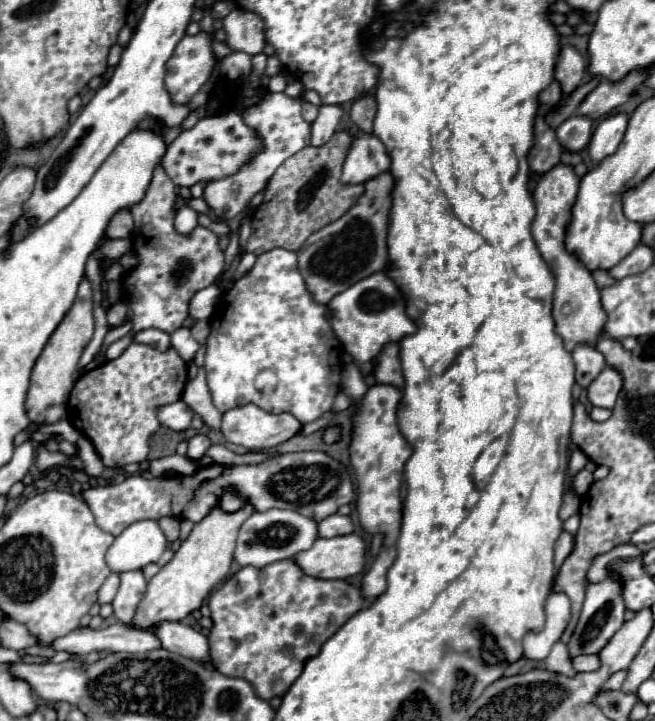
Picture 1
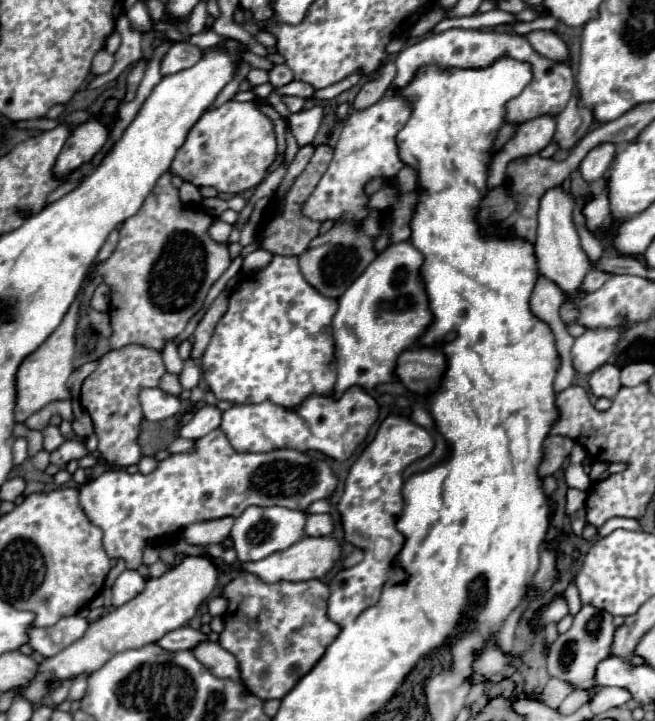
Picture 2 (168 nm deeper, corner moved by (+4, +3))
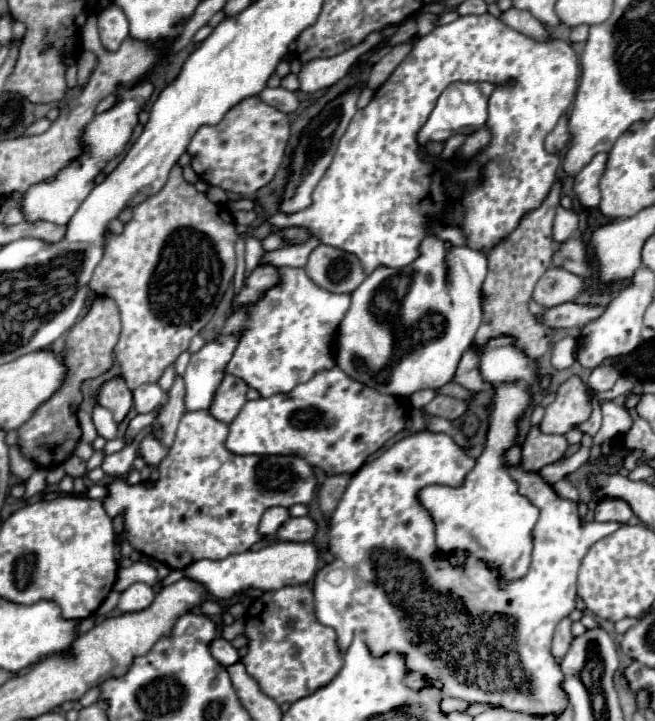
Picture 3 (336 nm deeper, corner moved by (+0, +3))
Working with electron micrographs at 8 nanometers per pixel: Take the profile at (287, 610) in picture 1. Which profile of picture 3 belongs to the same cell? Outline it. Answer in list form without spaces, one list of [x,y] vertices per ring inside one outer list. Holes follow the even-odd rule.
[[[284,586],[274,592],[264,592],[260,598],[256,598],[246,616],[246,630],[244,636],[248,640],[246,656],[242,658],[248,674],[260,684],[262,692],[276,700],[278,704],[292,704],[300,700],[300,696],[308,696],[308,692],[314,692],[320,688],[320,684],[328,684],[336,676],[342,664],[342,652],[336,642],[336,632],[324,624],[320,624],[314,616],[314,592],[310,586]]]

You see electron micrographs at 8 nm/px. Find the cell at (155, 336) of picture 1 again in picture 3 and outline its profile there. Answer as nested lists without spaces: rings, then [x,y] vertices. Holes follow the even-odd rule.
[[[176,376],[170,392],[168,392],[170,400],[164,406],[164,410],[158,416],[158,424],[162,426],[162,438],[160,442],[164,446],[170,446],[174,442],[174,434],[178,428],[180,418],[184,416],[184,396],[186,396],[186,386],[184,386],[184,378]]]

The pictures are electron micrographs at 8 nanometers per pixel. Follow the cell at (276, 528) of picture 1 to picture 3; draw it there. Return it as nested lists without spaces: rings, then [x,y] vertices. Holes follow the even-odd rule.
[[[268,508],[268,512],[264,512],[262,520],[260,520],[260,526],[258,526],[258,532],[262,534],[264,540],[272,540],[280,526],[290,518],[290,512],[288,508]]]

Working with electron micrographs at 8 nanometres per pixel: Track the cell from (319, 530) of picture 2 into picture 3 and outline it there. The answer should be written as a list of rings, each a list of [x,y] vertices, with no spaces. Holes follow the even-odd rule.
[[[310,516],[304,518],[290,518],[280,530],[278,536],[272,542],[308,542],[318,532],[316,520]]]

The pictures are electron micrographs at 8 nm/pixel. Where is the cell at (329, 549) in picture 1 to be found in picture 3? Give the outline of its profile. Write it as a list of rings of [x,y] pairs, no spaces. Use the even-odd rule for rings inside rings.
[[[278,542],[242,552],[240,556],[228,556],[224,560],[198,560],[184,570],[184,576],[198,580],[212,596],[222,600],[246,588],[280,590],[282,586],[306,584],[318,572],[318,560],[318,548],[312,542]]]

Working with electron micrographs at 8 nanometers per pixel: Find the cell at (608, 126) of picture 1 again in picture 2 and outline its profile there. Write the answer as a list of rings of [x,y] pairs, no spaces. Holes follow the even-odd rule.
[[[602,144],[602,146],[590,150],[586,154],[586,158],[582,160],[582,164],[580,164],[582,178],[586,182],[594,182],[594,180],[604,178],[610,164],[612,164],[612,160],[614,160],[614,154],[616,154],[614,144]]]

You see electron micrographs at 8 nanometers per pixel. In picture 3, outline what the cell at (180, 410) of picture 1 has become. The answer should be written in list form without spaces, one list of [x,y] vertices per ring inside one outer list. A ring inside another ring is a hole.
[[[144,384],[134,390],[134,408],[138,414],[148,414],[164,408],[168,402],[168,392],[158,384]]]

